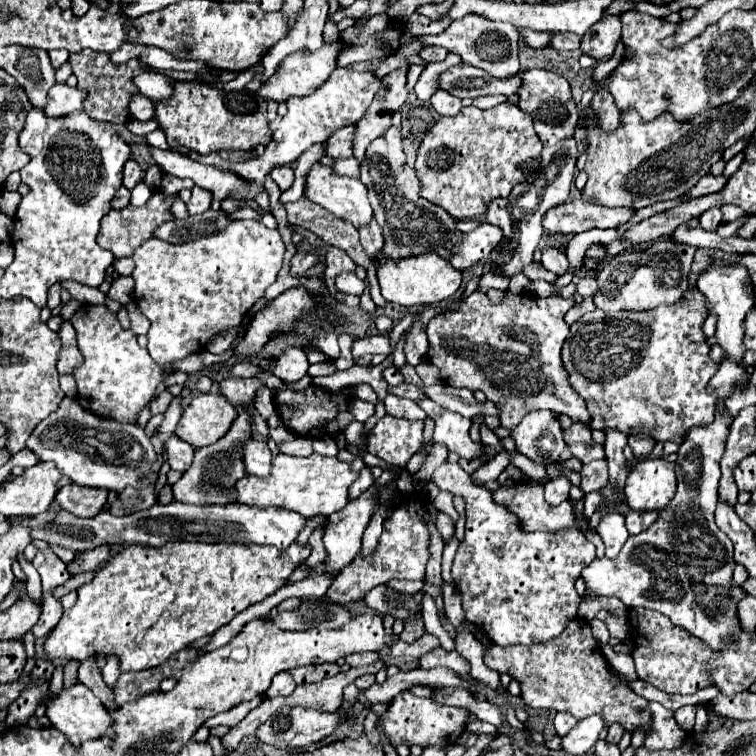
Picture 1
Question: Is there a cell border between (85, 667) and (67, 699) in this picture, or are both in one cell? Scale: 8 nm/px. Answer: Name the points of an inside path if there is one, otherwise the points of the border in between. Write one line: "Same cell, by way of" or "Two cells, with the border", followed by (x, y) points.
Two cells, with the border (78, 682), (81, 682), (84, 686), (87, 686), (99, 698), (99, 701), (102, 701), (102, 704), (107, 708), (107, 711), (109, 711)

